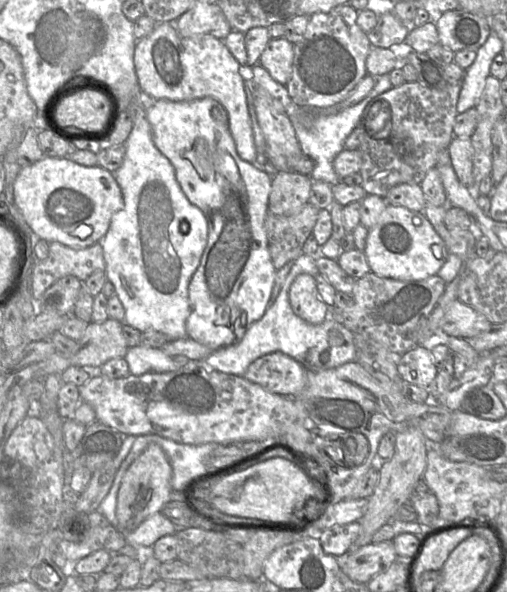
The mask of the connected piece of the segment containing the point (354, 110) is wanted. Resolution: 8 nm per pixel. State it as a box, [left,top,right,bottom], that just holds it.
[288,73,393,185]

